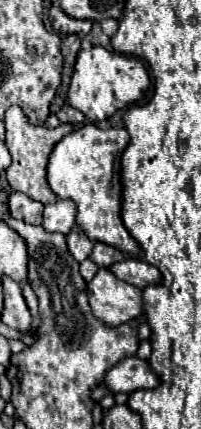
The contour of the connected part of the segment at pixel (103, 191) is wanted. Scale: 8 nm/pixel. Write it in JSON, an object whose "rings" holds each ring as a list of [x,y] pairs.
{"rings":[[[95,125],[77,127],[63,137],[49,157],[49,185],[59,199],[71,199],[77,205],[77,223],[91,241],[119,247],[123,253],[139,255],[139,243],[129,235],[121,219],[121,183],[113,183],[115,153],[119,153],[119,129],[99,129]]]}

